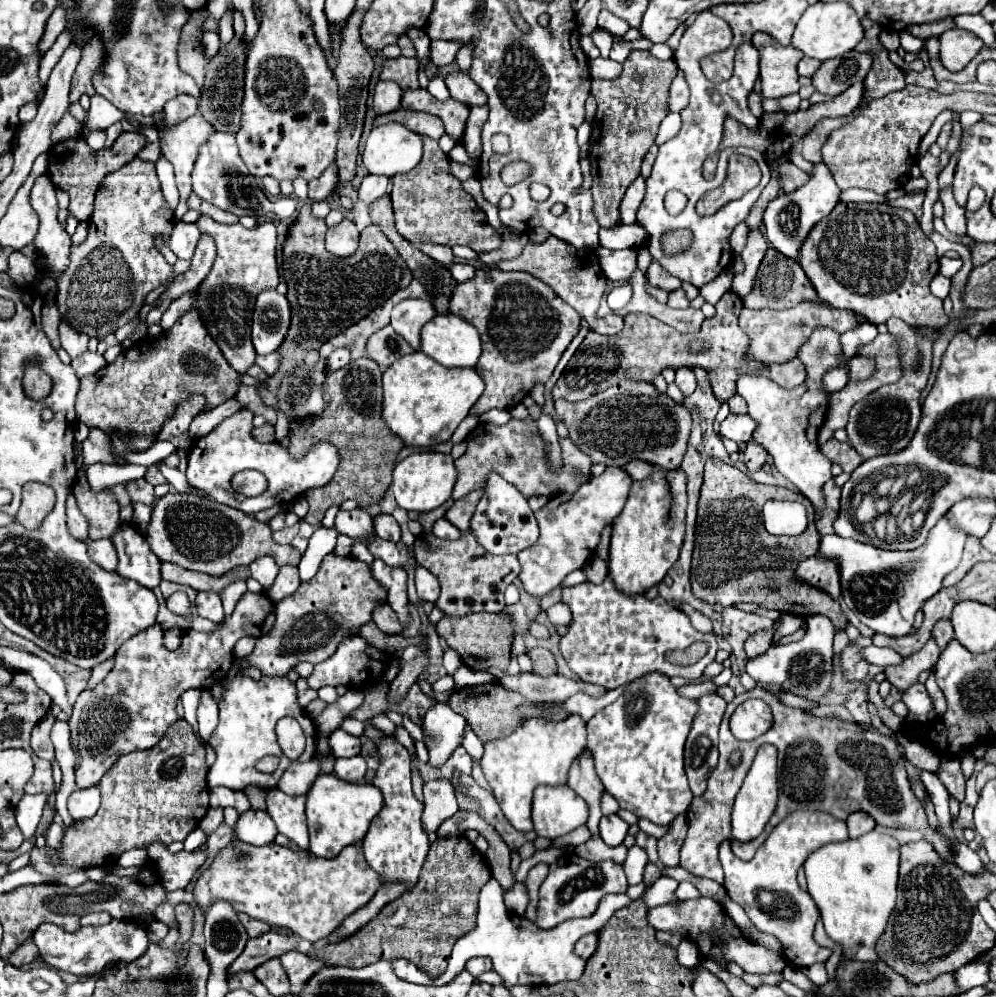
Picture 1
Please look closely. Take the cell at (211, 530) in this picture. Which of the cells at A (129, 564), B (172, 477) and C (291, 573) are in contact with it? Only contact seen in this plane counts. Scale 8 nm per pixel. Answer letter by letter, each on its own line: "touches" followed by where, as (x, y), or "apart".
A: touches (150, 548)
B: touches (185, 492)
C: touches (289, 564)

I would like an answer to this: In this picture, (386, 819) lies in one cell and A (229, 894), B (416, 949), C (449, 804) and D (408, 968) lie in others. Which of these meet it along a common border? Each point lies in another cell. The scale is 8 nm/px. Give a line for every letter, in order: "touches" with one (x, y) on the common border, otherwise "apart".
A: touches (370, 867)
B: touches (420, 870)
C: touches (423, 821)
D: apart

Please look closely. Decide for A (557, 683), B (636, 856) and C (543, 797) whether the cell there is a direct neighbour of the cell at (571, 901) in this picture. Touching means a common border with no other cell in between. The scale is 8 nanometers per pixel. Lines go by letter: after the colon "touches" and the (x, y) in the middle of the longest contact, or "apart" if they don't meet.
A: apart
B: touches (625, 874)
C: apart

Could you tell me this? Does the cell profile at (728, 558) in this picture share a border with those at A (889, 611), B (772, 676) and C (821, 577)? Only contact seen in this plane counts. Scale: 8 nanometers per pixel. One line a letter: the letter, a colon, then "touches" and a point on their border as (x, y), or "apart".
A: touches (819, 544)
B: touches (826, 616)
C: touches (810, 582)

